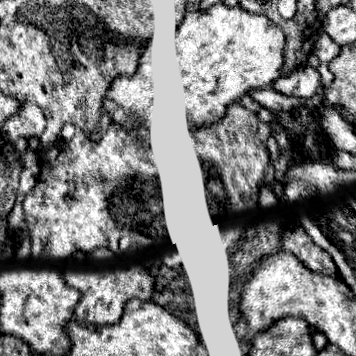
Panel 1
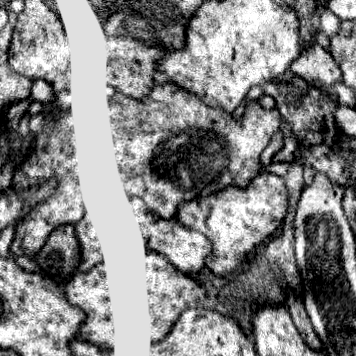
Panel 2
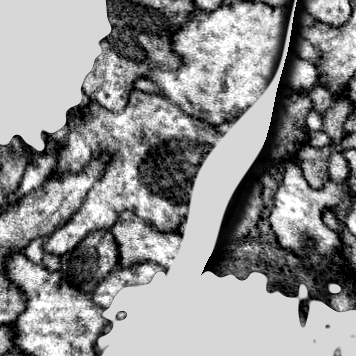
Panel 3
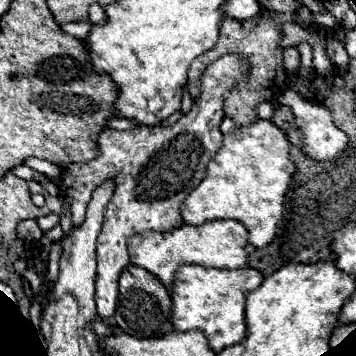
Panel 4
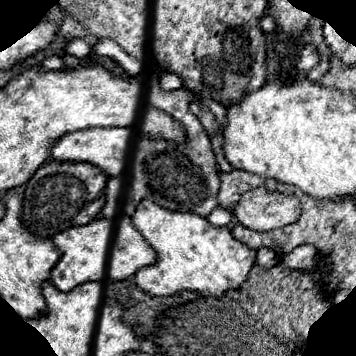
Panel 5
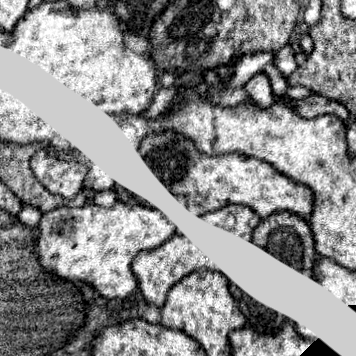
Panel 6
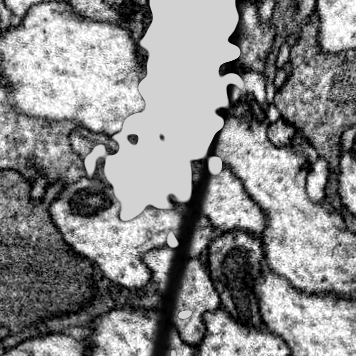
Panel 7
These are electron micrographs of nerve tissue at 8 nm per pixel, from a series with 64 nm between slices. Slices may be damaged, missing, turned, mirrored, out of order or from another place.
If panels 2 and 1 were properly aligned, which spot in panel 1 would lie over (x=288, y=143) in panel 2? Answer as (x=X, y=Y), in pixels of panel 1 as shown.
(x=287, y=161)

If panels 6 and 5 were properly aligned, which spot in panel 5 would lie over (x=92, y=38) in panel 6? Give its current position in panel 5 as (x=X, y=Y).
(x=309, y=122)

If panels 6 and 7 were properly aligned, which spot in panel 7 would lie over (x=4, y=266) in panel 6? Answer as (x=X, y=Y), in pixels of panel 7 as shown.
(x=28, y=227)

